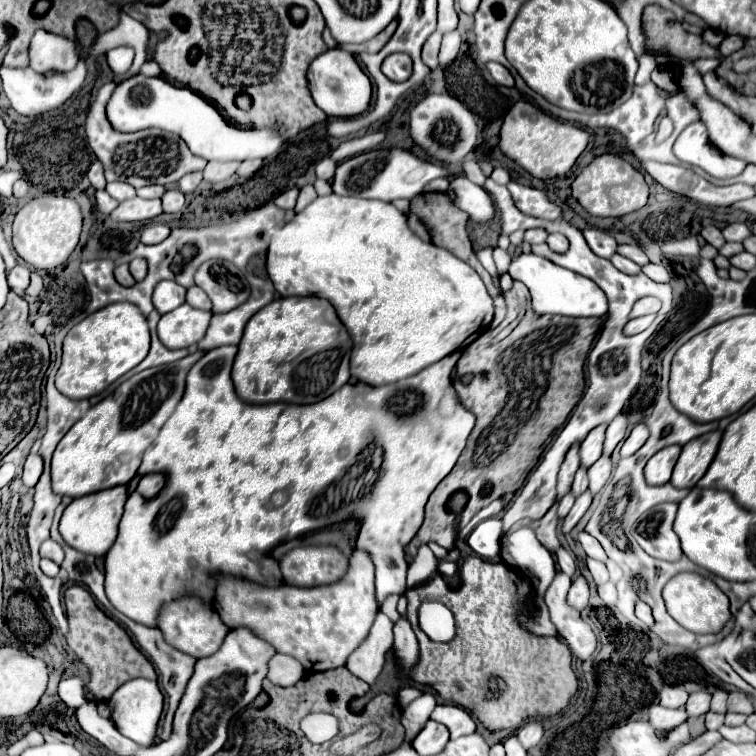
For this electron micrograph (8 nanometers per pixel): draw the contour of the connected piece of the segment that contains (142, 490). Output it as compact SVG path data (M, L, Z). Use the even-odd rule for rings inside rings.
M153 472L153 474L145 474L137 486L137 492L145 498L153 498L159 494L159 490L165 484L165 476L161 472Z

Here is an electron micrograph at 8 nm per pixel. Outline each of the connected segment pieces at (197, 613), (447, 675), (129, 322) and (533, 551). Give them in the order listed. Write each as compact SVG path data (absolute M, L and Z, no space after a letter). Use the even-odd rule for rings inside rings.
M185 594L185 596L179 596L177 600L165 602L157 616L157 628L163 632L167 644L173 644L173 648L193 658L205 658L215 654L229 632L229 628L221 622L219 614L215 614L211 606L207 606L201 598L193 594Z
M469 556L459 568L459 582L455 586L451 586L451 580L435 574L427 584L419 584L405 592L407 618L419 640L419 664L413 666L411 678L419 684L429 684L443 700L469 710L487 730L515 730L527 718L555 716L577 692L577 676L571 670L571 652L567 644L561 638L535 636L517 622L523 608L517 594L517 582L517 574L509 566L505 570L503 562L489 562L479 556ZM425 600L437 600L453 612L457 620L457 636L451 642L433 642L419 632L417 610Z
M113 302L69 330L63 342L63 362L57 372L55 386L61 394L73 400L95 396L135 368L147 356L149 344L151 334L143 310L133 302Z
M531 528L507 532L501 540L501 554L505 552L517 562L517 568L531 580L535 594L541 598L555 576L553 554L545 550Z

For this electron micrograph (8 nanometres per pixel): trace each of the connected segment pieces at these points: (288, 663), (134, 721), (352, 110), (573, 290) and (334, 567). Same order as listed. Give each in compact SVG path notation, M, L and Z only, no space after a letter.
M275 654L267 664L267 680L277 686L293 686L305 676L305 668L291 656Z
M133 678L133 680L129 680L117 688L117 692L109 700L109 704L111 702L113 702L111 718L117 726L117 730L141 746L151 746L155 736L157 736L159 718L163 712L163 694L159 692L157 682L145 680L145 678Z
M331 48L323 54L319 54L309 70L307 70L307 80L309 80L309 90L315 100L315 104L327 112L327 116L333 118L349 118L357 116L367 110L371 102L371 82L353 58L353 54L341 50L341 48Z
M521 254L517 256L511 266L509 274L513 280L521 280L529 292L531 292L531 304L533 312L543 314L561 314L561 316L603 316L607 312L607 298L603 290L589 278L579 276L567 268L561 268L553 264L547 258L541 258L537 254Z
M333 546L293 548L279 560L285 584L321 586L337 582L347 570L347 558Z

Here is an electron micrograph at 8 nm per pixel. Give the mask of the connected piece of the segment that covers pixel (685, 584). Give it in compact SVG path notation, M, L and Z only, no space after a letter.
M683 572L683 574L673 576L663 588L663 600L673 620L677 620L685 630L695 632L695 634L719 632L725 626L725 622L731 618L729 598L711 580L695 572Z

